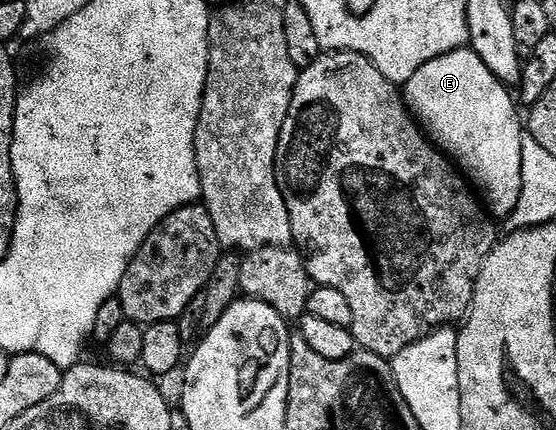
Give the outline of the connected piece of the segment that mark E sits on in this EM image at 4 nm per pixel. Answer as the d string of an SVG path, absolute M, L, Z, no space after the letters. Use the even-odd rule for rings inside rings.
M465 47L441 58L433 58L433 62L425 62L425 66L421 66L421 70L417 70L417 74L413 74L413 78L402 85L401 91L403 100L419 127L440 152L462 169L474 191L481 197L486 211L495 218L506 218L513 214L522 188L521 140L525 128L521 123L521 112L519 116L515 109L516 97L507 93L510 92L508 85L502 84L470 47Z

